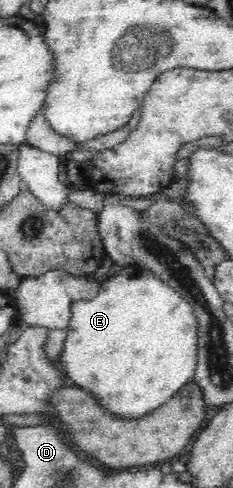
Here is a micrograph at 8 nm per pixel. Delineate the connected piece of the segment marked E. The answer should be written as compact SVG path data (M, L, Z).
M133 266L130 270L123 269L102 282L99 293L93 299L72 303L72 319L70 319L70 325L68 325L67 329L64 349L62 349L62 357L60 357L60 361L57 361L59 365L58 368L63 370L65 377L68 377L76 387L80 387L80 389L84 389L84 391L90 391L90 393L98 399L98 403L100 403L110 415L114 415L116 418L124 420L141 419L145 417L146 413L150 413L154 411L154 409L158 409L160 405L164 405L164 401L172 399L174 393L178 393L184 385L194 379L199 361L199 322L197 321L197 316L194 314L192 305L190 305L178 291L174 291L172 286L162 281L159 277L156 277L148 268Z

